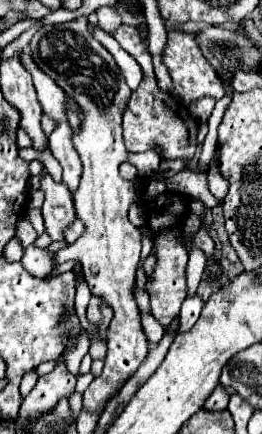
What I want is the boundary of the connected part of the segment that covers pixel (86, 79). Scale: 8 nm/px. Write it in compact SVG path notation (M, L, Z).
M86 16L76 22L40 28L30 42L30 50L34 62L84 110L82 128L80 132L74 132L74 148L84 166L80 186L74 192L74 208L76 216L86 224L86 232L74 244L58 250L53 262L59 265L73 259L82 264L92 296L102 298L114 310L104 372L100 378L92 380L84 392L82 404L84 410L102 412L104 404L128 382L128 378L134 376L148 354L148 340L140 322L142 314L134 298L136 268L142 250L140 230L128 220L128 208L140 198L142 184L122 180L118 174L118 166L128 158L122 142L122 116L132 90L126 86L112 54L90 34Z

